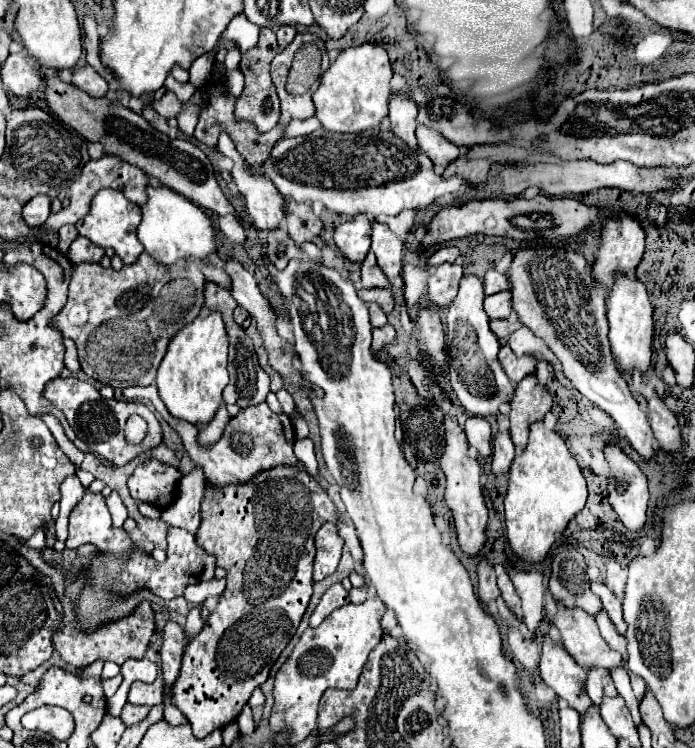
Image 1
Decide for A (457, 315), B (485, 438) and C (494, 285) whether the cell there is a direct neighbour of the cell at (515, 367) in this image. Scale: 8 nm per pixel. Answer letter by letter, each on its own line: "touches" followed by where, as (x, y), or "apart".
A: touches (502, 367)
B: apart
C: apart

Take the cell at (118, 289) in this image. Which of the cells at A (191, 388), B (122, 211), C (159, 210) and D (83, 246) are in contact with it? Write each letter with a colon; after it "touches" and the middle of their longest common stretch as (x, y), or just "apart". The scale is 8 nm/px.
A: touches (171, 338)
B: touches (136, 261)
C: touches (168, 263)
D: touches (86, 261)

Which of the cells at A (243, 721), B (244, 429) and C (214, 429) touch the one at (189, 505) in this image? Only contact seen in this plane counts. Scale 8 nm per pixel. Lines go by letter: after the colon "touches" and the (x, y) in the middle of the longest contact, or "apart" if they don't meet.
A: apart
B: touches (203, 471)
C: apart

